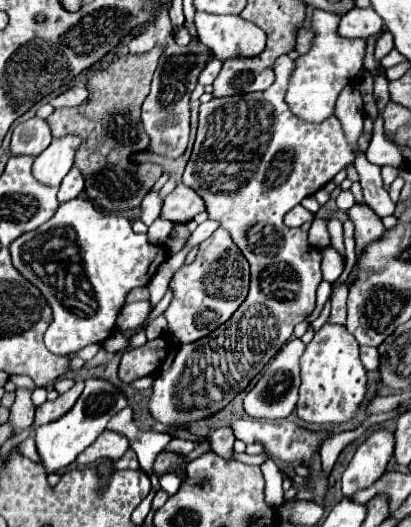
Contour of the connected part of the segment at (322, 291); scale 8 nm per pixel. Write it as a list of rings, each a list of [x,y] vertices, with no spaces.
[[[323,280],[317,289],[316,307],[312,314],[306,319],[307,323],[312,323],[321,313],[325,303],[329,299],[332,291],[332,284]]]

